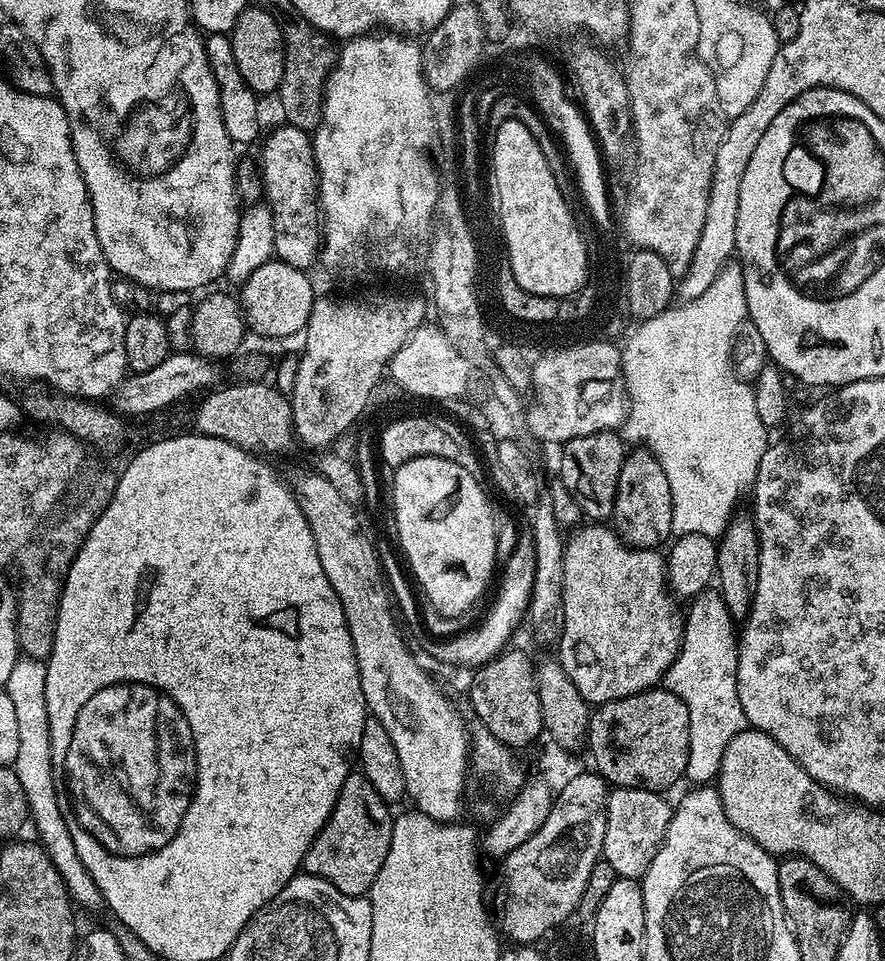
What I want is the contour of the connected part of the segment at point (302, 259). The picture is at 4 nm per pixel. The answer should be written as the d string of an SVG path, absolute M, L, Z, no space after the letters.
M284 122L281 125L281 128L274 129L269 136L267 133L259 145L261 148L258 167L263 184L263 199L266 201L274 220L275 259L286 262L295 268L308 270L311 269L311 264L317 263L320 244L318 204L315 200L318 194L318 181L316 178L316 159L312 153L312 136L300 128L295 128L293 124Z

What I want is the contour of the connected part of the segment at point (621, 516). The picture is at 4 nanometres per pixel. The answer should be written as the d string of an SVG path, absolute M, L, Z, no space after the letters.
M636 446L636 448L625 455L622 462L622 470L618 474L618 490L616 491L616 501L614 502L614 510L610 517L611 523L614 525L614 531L621 540L630 548L651 548L659 549L659 544L667 545L672 531L672 495L670 494L670 482L666 478L666 470L662 470L662 466L658 462L658 458L652 451L644 446Z

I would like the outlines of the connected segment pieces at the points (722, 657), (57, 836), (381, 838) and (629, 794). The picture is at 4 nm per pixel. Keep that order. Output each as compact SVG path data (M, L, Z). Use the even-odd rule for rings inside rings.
M708 590L695 597L689 604L692 605L688 608L688 616L686 612L682 620L680 649L672 665L668 667L668 673L665 674L662 684L669 692L682 698L682 702L690 714L690 750L684 776L687 779L692 779L693 785L704 786L719 777L722 754L726 754L726 746L730 746L732 739L739 732L745 731L746 721L742 702L738 702L738 682L736 681L738 630L726 608L726 603L715 591Z
M20 658L16 663L14 697L17 706L19 737L21 745L15 762L18 778L28 796L28 810L31 819L36 820L36 830L40 834L39 841L44 850L55 863L68 887L69 895L80 905L97 903L100 892L96 888L94 878L86 878L86 866L78 858L74 850L74 842L70 838L70 830L66 824L56 824L56 816L60 813L58 798L52 787L52 743L50 742L50 722L46 714L46 670L43 660Z
M359 770L349 772L346 782L342 782L342 790L338 790L338 802L334 802L330 818L314 838L310 850L306 850L303 871L309 876L330 882L330 886L342 890L342 894L347 896L368 896L374 886L374 878L378 878L378 870L382 870L382 862L386 862L386 854L390 850L394 812L388 808L391 808L389 801L384 800L382 794L374 790L374 786L370 786L370 778L366 778Z
M613 787L607 793L606 810L606 834L602 858L614 866L617 877L639 881L646 874L650 862L654 862L654 854L664 841L664 835L668 829L668 823L672 817L673 805L667 804L665 798L659 792L648 792L646 789Z

